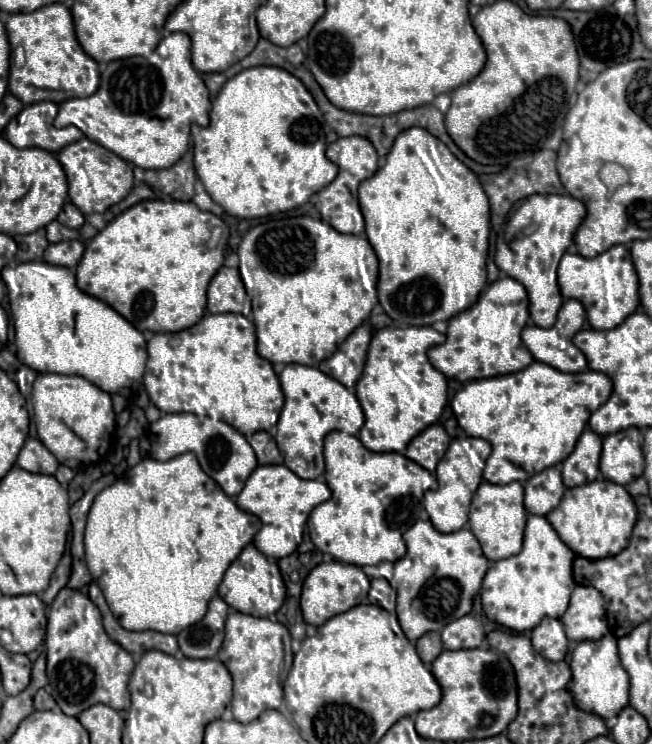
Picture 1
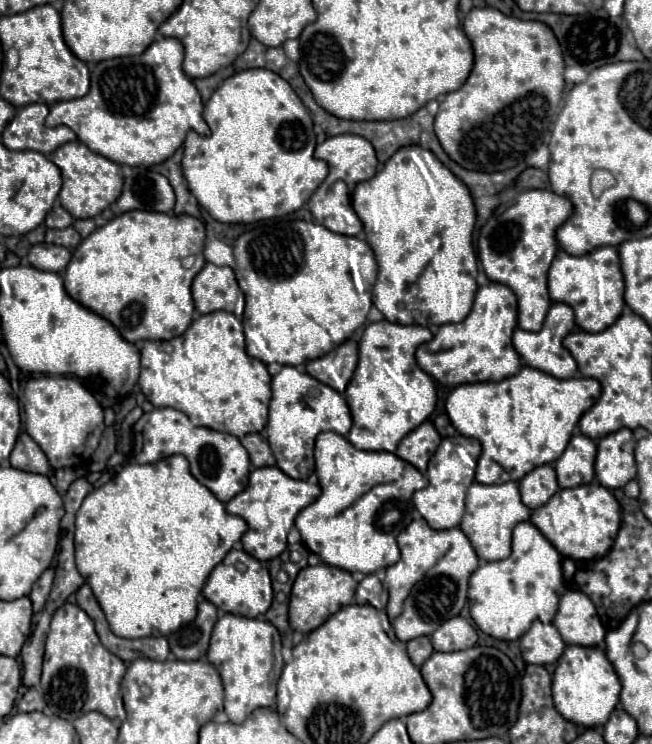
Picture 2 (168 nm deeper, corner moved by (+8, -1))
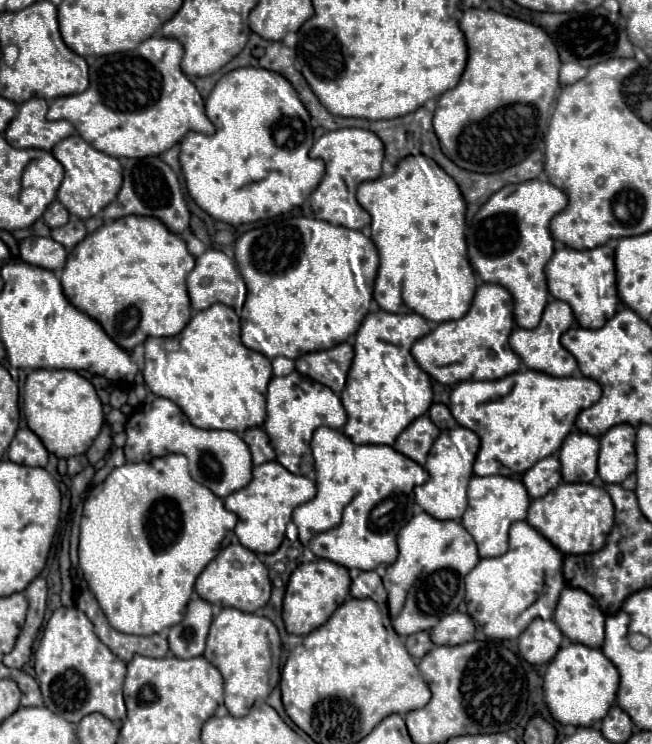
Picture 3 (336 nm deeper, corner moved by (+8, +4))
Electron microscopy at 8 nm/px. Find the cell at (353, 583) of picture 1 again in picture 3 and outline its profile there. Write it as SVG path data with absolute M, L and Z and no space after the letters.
M316 559L312 563L298 565L288 581L286 597L284 597L282 619L284 619L286 631L294 635L308 635L310 631L324 625L328 617L336 611L336 607L346 601L350 593L350 581L352 579L346 567L326 559Z

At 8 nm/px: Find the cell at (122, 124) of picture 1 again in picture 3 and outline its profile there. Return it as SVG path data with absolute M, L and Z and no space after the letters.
M150 37L128 53L114 53L106 57L86 57L88 65L96 65L94 69L90 69L90 87L84 93L54 99L50 103L46 119L70 121L86 143L90 143L94 149L110 157L142 159L150 155L160 155L168 151L172 145L176 145L188 131L212 135L214 125L204 113L204 99L200 97L194 83L180 69L182 55L184 55L184 49L178 39Z

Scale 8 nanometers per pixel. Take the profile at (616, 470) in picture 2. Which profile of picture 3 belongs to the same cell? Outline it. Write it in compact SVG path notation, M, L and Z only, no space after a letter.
M616 425L600 437L598 477L604 485L622 483L636 469L634 453L636 429L632 425Z

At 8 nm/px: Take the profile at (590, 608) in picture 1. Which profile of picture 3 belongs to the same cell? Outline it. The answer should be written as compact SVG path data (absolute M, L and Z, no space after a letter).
M566 587L560 593L554 623L574 643L588 647L600 647L604 643L604 615L594 597L584 589Z

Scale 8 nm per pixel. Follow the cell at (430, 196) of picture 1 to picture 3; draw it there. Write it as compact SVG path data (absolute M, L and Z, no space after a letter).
M404 157L388 177L364 181L358 187L358 203L372 217L372 241L380 255L380 269L374 287L374 299L388 313L418 313L428 321L452 321L466 313L476 289L474 269L466 255L466 201L456 181L430 157Z

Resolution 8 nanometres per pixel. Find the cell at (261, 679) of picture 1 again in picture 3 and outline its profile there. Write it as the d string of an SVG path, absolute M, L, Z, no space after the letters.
M222 609L220 615L214 617L204 657L224 677L224 705L230 715L244 717L256 699L264 701L279 684L281 652L279 632L270 619L238 609Z

